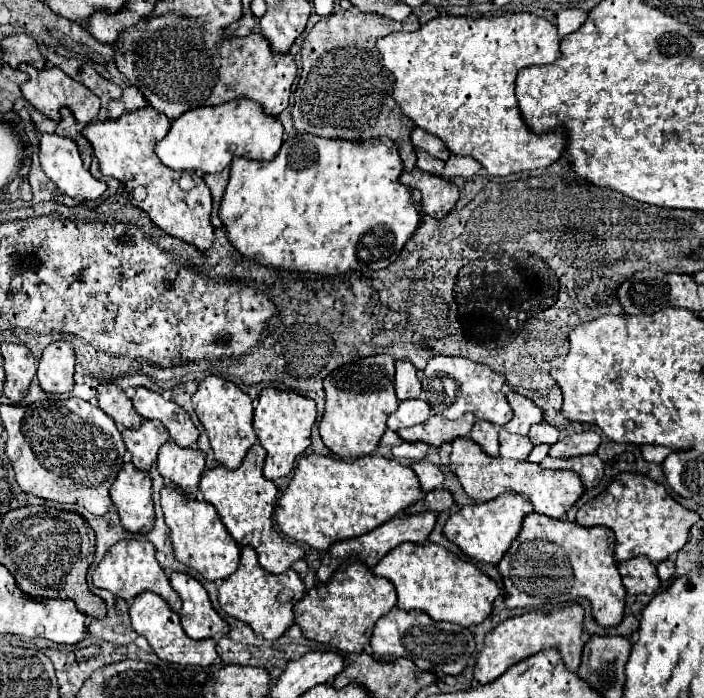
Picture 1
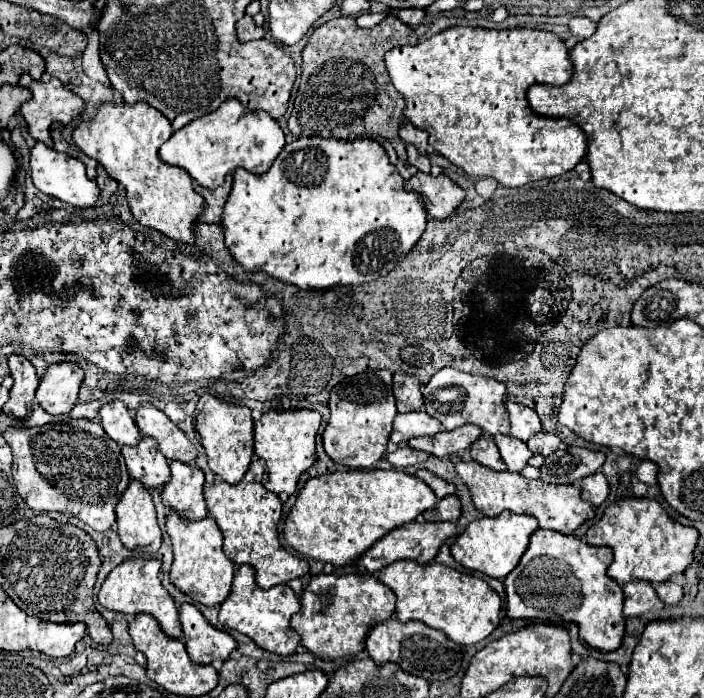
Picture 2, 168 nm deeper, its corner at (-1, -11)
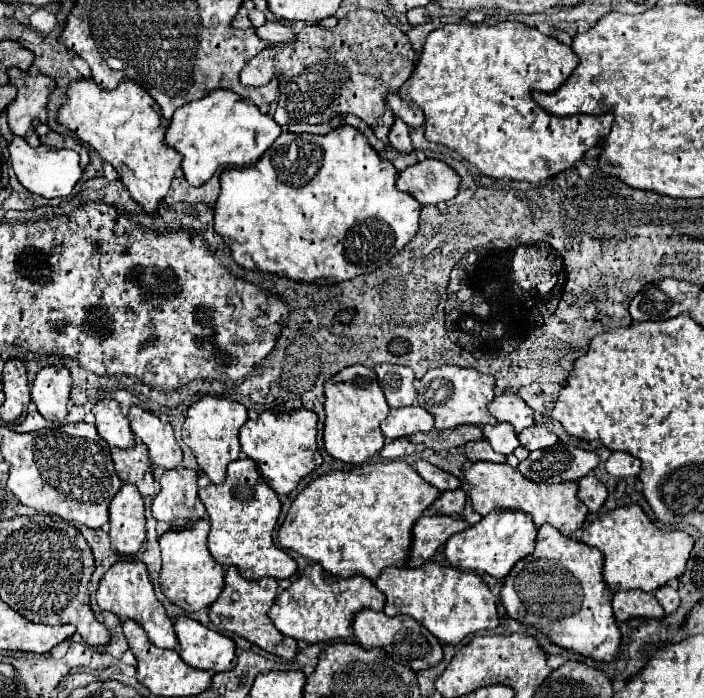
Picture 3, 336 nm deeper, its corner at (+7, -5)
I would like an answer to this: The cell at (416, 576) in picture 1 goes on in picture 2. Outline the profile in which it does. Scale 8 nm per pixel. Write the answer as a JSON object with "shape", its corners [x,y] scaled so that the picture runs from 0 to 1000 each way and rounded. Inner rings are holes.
{"shape":[[[571,801],[537,818],[537,830],[563,850],[563,884],[568,890],[599,890],[608,898],[634,907],[645,921],[676,924],[710,893],[713,864],[707,850],[696,844],[688,830],[670,821],[656,821],[628,807],[597,809],[594,804]]]}

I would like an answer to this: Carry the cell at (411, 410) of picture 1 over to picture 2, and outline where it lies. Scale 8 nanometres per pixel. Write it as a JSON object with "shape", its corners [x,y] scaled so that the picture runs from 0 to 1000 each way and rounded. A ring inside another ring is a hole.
{"shape":[[[605,589],[571,592],[571,595],[563,595],[563,600],[560,600],[560,615],[557,615],[554,632],[563,638],[574,638],[585,626],[619,623],[625,615],[628,615],[625,603],[611,597]]]}

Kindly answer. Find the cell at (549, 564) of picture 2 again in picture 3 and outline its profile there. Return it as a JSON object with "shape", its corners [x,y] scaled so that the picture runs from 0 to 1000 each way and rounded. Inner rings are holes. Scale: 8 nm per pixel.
{"shape":[[[770,752],[761,769],[761,787],[730,809],[713,841],[713,867],[722,881],[739,893],[767,898],[781,921],[838,941],[844,947],[872,947],[884,918],[869,878],[869,844],[855,830],[858,798],[813,769],[793,764],[784,752]]]}

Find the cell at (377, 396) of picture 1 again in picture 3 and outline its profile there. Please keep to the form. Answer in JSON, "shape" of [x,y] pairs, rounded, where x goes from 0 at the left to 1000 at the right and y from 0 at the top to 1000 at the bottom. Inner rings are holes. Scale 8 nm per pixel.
{"shape":[[[517,523],[486,529],[472,543],[463,546],[460,566],[463,566],[460,638],[463,638],[463,646],[474,658],[511,666],[545,640],[545,623],[540,617],[540,606],[543,606],[543,600],[548,600],[554,583],[545,572],[545,563],[543,563],[528,529],[523,529]]]}

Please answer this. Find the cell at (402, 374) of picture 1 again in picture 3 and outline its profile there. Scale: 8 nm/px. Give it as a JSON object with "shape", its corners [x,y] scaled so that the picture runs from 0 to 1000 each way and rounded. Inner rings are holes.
{"shape":[[[534,523],[531,532],[554,583],[571,583],[588,577],[591,557],[588,557],[588,532],[582,526]]]}

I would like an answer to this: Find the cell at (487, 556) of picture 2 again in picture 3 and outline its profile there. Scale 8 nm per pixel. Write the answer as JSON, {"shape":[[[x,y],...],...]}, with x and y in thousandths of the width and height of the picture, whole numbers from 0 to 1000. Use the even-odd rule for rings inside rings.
{"shape":[[[699,732],[690,741],[685,741],[682,749],[670,752],[665,761],[642,766],[636,772],[636,778],[631,781],[631,798],[648,815],[690,821],[705,830],[713,830],[724,821],[724,815],[733,809],[733,804],[739,804],[756,792],[761,764],[764,764],[764,758],[761,758],[756,741],[750,741],[750,735],[744,735],[744,732]]]}

